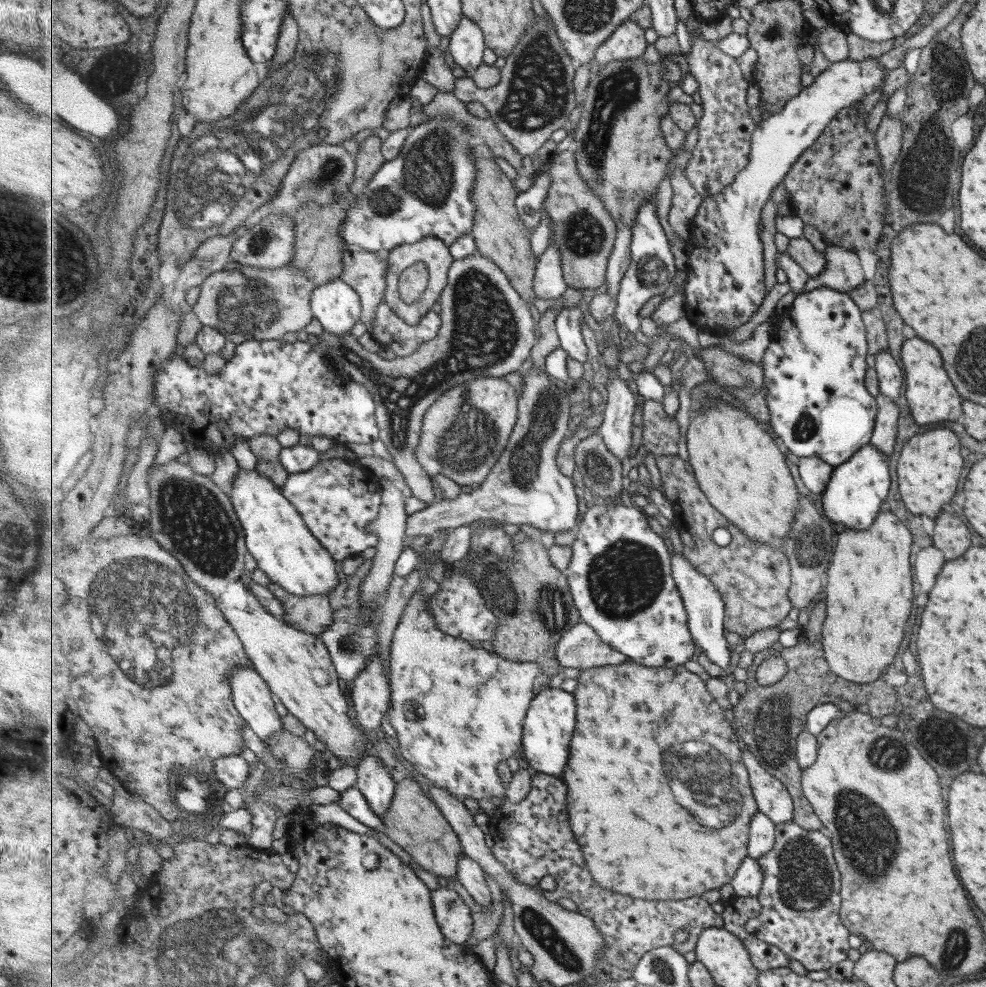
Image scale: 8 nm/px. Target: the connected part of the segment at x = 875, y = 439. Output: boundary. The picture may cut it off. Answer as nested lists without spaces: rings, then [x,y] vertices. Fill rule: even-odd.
[[[879,394],[874,398],[877,414],[875,415],[871,441],[869,445],[877,447],[887,458],[895,444],[895,426],[897,422],[897,405],[889,398]]]

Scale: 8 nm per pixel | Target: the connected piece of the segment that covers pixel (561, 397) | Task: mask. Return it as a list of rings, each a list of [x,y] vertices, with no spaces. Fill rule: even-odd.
[[[531,367],[522,376],[520,416],[507,449],[492,469],[488,480],[475,486],[469,494],[455,500],[433,502],[408,518],[406,533],[413,536],[435,536],[440,530],[453,530],[477,522],[494,520],[502,524],[529,524],[543,532],[577,530],[579,498],[570,476],[563,474],[558,465],[559,449],[569,432],[571,400],[566,390],[555,386],[545,370]]]

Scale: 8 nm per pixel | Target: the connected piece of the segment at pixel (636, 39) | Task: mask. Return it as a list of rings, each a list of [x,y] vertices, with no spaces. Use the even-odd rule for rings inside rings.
[[[631,18],[621,24],[612,37],[597,50],[595,61],[599,70],[616,60],[641,59],[649,46],[645,32],[646,29]]]

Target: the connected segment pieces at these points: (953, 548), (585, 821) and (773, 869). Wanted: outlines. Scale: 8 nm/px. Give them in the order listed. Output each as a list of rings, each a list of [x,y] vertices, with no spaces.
[[[938,512],[934,518],[932,545],[943,552],[945,560],[961,556],[969,548],[969,528],[953,514]]]
[[[628,660],[620,665],[611,665],[611,666],[597,666],[595,668],[589,668],[580,671],[580,677],[577,678],[578,684],[573,691],[573,694],[576,696],[576,701],[578,704],[577,707],[577,734],[573,738],[573,750],[571,750],[571,760],[569,760],[569,766],[565,770],[565,782],[569,786],[569,820],[571,820],[571,826],[573,826],[573,832],[575,832],[575,838],[580,844],[581,851],[587,860],[592,876],[597,880],[597,883],[601,887],[615,891],[615,893],[621,893],[623,895],[633,897],[635,899],[643,901],[679,901],[686,900],[698,895],[701,895],[704,892],[709,892],[709,890],[718,890],[721,886],[725,884],[730,884],[737,875],[737,872],[740,870],[745,858],[749,857],[748,844],[750,841],[750,826],[752,824],[753,817],[757,814],[758,802],[756,801],[756,796],[752,791],[752,785],[750,782],[750,772],[748,767],[743,761],[742,754],[745,751],[743,742],[739,737],[739,734],[733,728],[734,723],[727,720],[724,708],[715,700],[715,697],[709,692],[708,686],[706,685],[706,680],[703,680],[701,676],[697,676],[693,672],[689,672],[685,666],[682,664],[669,668],[667,666],[651,667],[645,666],[639,662],[633,660]]]
[[[794,820],[776,825],[776,843],[771,853],[760,863],[765,874],[762,890],[757,897],[762,906],[760,916],[749,920],[745,928],[749,934],[780,946],[791,959],[802,963],[807,970],[826,970],[832,964],[844,961],[847,956],[847,928],[839,920],[840,875],[832,856],[831,842],[821,834],[823,830],[807,830]]]

